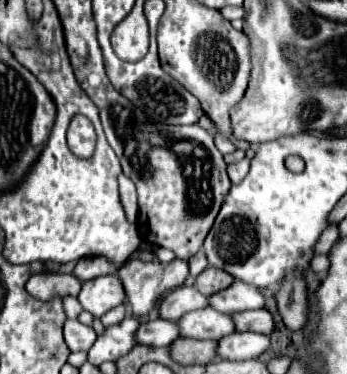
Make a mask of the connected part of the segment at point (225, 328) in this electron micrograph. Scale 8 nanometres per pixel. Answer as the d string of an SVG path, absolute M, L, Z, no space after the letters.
M203 307L197 311L187 313L179 321L183 337L195 339L223 339L235 333L235 321L229 313L221 313L213 307Z

